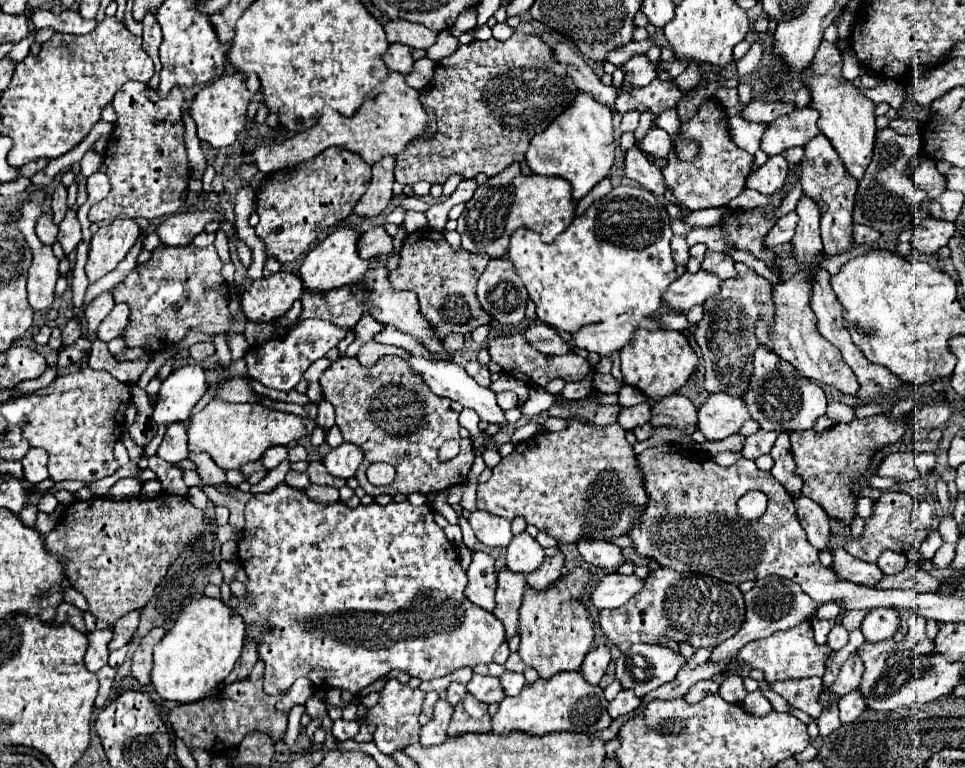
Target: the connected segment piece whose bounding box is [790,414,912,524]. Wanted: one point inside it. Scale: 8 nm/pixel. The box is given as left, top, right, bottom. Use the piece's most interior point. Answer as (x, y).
(828, 462)

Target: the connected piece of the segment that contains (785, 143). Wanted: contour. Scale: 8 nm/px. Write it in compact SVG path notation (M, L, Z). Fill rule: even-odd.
M808 106L794 110L792 114L780 116L772 124L768 124L762 138L762 150L768 156L774 156L780 154L782 150L804 146L816 134L820 134L816 122L818 122L818 114Z

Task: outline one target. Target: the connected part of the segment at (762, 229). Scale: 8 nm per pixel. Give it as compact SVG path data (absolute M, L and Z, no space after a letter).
M790 164L790 172L788 172L788 178L786 178L784 186L782 186L776 194L772 194L772 204L760 206L760 208L752 208L752 210L732 210L730 216L724 218L720 224L714 224L714 226L708 226L708 228L690 230L690 232L686 234L688 246L694 246L694 244L702 242L702 244L706 244L706 248L708 248L710 252L712 252L712 250L720 250L720 252L746 250L746 252L750 252L754 258L764 260L766 266L768 266L778 278L782 278L782 272L780 272L780 268L776 266L776 254L774 254L768 246L764 246L764 238L766 238L768 230L774 226L774 222L778 220L778 218L774 216L774 210L780 208L780 204L782 204L786 192L788 192L790 186L794 186L796 182L798 182L798 178L796 178L796 168L794 168L794 164Z

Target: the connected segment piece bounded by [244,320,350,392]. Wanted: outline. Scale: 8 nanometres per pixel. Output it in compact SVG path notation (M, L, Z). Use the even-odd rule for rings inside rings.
M300 320L296 326L292 326L284 334L284 338L272 338L272 340L268 340L260 346L254 346L250 350L250 356L244 358L246 366L248 366L248 376L262 382L266 388L290 392L302 380L302 374L306 372L306 368L314 360L326 356L326 352L332 350L342 338L346 338L348 332L350 332L348 328L332 326L332 322Z

